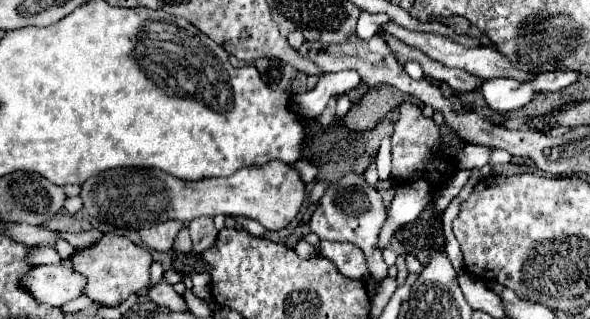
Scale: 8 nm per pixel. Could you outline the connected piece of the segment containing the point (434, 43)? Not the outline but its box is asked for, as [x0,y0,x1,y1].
[380,21,532,81]

